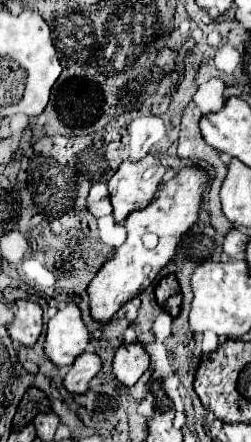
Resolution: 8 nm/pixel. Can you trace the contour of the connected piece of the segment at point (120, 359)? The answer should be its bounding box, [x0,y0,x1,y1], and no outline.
[113,343,149,387]

